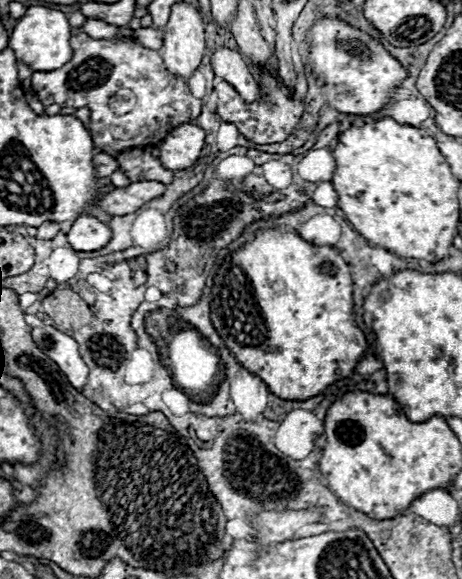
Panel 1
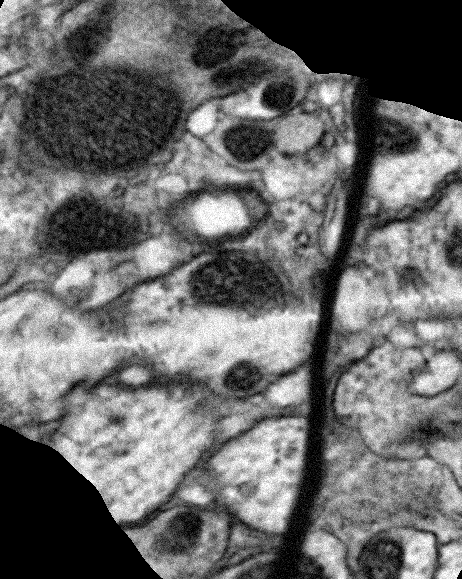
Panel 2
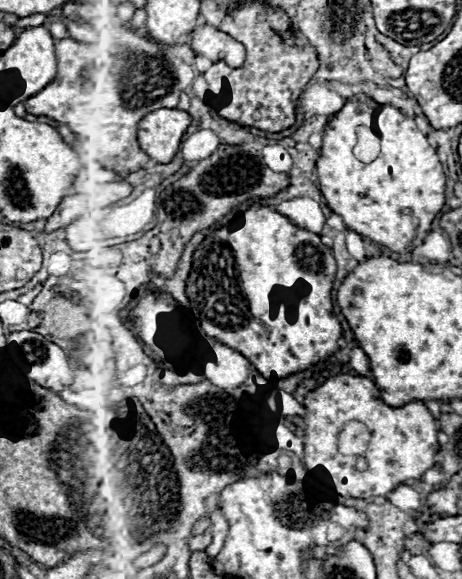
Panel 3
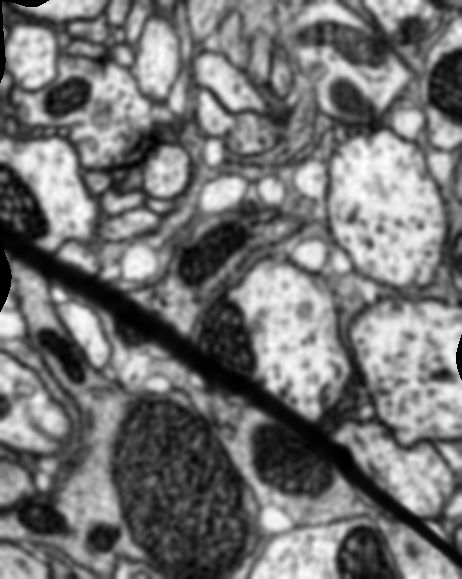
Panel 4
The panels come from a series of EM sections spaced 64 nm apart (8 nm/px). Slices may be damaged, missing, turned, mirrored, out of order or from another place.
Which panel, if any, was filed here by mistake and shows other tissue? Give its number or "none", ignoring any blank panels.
none

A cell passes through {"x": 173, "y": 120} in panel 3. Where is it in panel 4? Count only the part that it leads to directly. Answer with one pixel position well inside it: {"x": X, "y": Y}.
{"x": 167, "y": 172}

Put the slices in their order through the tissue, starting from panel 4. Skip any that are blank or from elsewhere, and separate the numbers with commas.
4, 1, 2, 3

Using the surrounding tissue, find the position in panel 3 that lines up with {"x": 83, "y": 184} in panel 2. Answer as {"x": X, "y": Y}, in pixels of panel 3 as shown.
{"x": 196, "y": 466}

